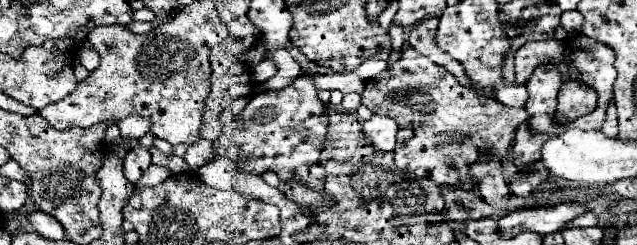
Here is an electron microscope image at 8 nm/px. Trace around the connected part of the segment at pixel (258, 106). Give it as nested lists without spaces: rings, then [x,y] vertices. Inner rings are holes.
[[[298,75],[292,85],[280,91],[258,92],[256,97],[246,105],[244,113],[238,121],[232,123],[232,129],[226,139],[222,133],[214,141],[214,155],[224,153],[222,147],[232,145],[240,151],[232,155],[244,171],[250,173],[264,173],[274,171],[278,173],[280,181],[300,181],[306,183],[310,189],[322,185],[324,169],[318,167],[318,157],[326,141],[326,125],[328,119],[324,115],[322,101],[316,95],[314,77]]]

